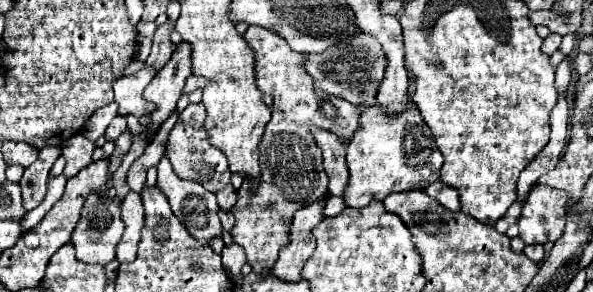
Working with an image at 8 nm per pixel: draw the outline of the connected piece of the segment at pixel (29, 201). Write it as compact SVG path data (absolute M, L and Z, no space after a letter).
M45 147L39 151L39 157L35 163L31 163L25 173L23 179L19 181L21 191L23 191L23 205L25 209L33 209L37 207L45 193L47 193L47 177L49 177L49 169L55 163L55 159L61 155L61 147Z

